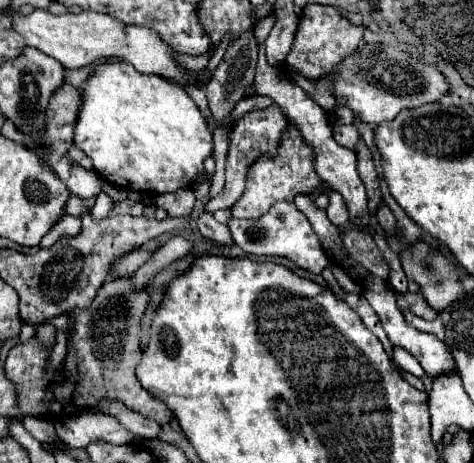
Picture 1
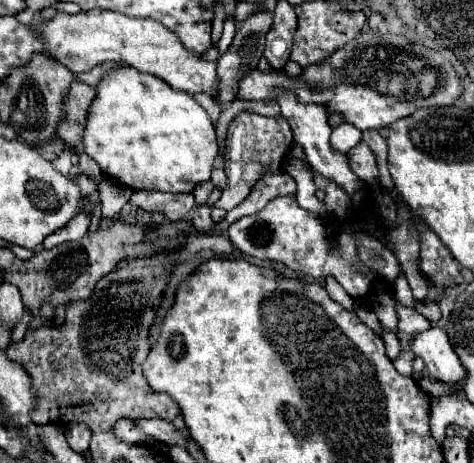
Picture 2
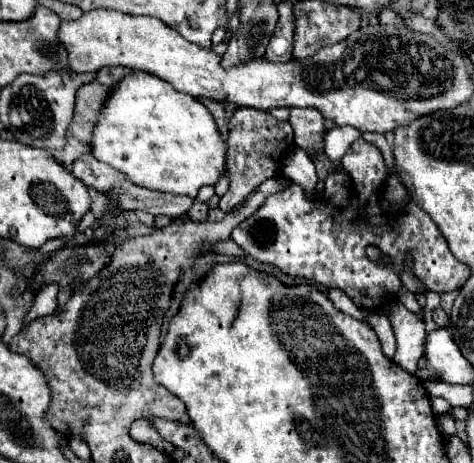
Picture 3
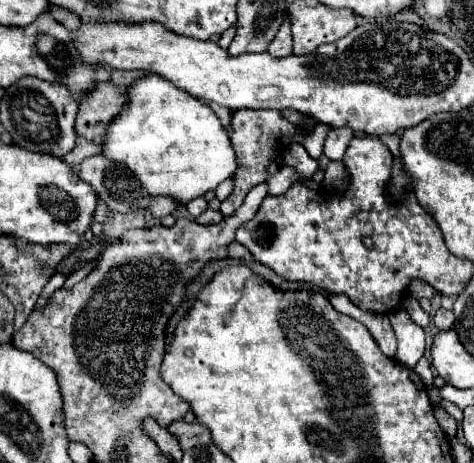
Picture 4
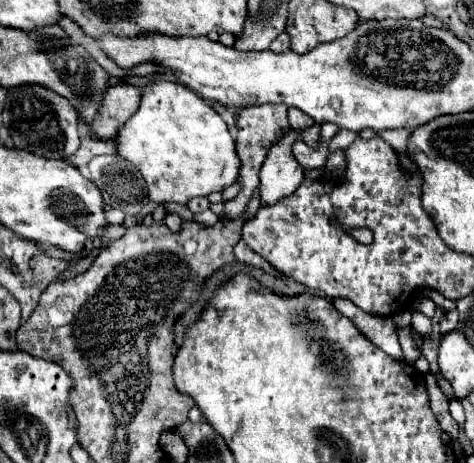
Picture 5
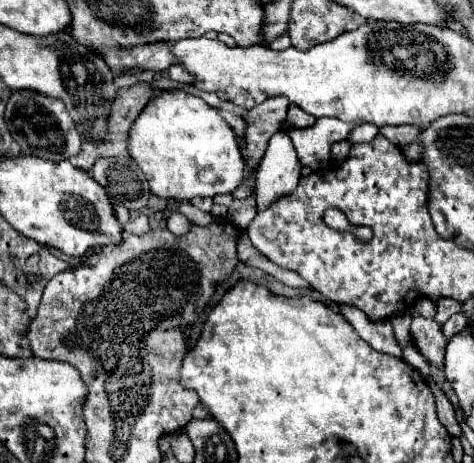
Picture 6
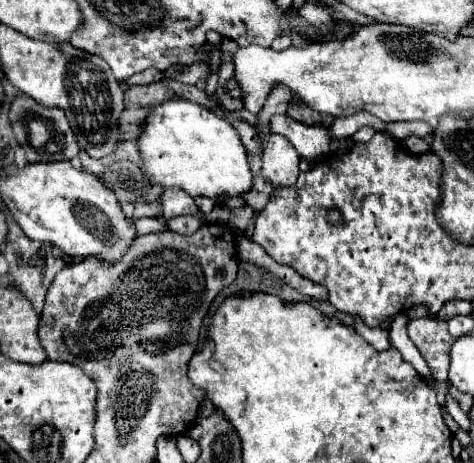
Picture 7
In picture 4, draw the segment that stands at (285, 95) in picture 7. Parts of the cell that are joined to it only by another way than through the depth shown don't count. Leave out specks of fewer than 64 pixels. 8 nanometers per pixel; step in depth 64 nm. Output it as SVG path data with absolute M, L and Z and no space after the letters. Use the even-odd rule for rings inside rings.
M242 108L242 110L234 110L232 112L232 134L230 134L230 142L232 142L232 148L236 152L236 172L234 172L234 190L232 194L222 202L220 210L230 216L234 214L244 196L250 192L250 188L254 188L256 184L264 182L268 178L268 166L280 156L282 148L288 148L288 144L294 140L294 134L296 134L296 126L286 122L282 118L282 112L280 110L260 110L260 112L252 112L248 108Z

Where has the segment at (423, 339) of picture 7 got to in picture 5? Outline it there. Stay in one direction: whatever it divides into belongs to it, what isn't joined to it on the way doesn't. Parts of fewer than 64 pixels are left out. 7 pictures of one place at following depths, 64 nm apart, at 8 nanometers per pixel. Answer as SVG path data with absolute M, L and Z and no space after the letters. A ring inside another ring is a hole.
M412 310L412 328L414 328L418 334L426 336L426 334L432 332L432 322L430 322L430 318L424 316L420 310Z

